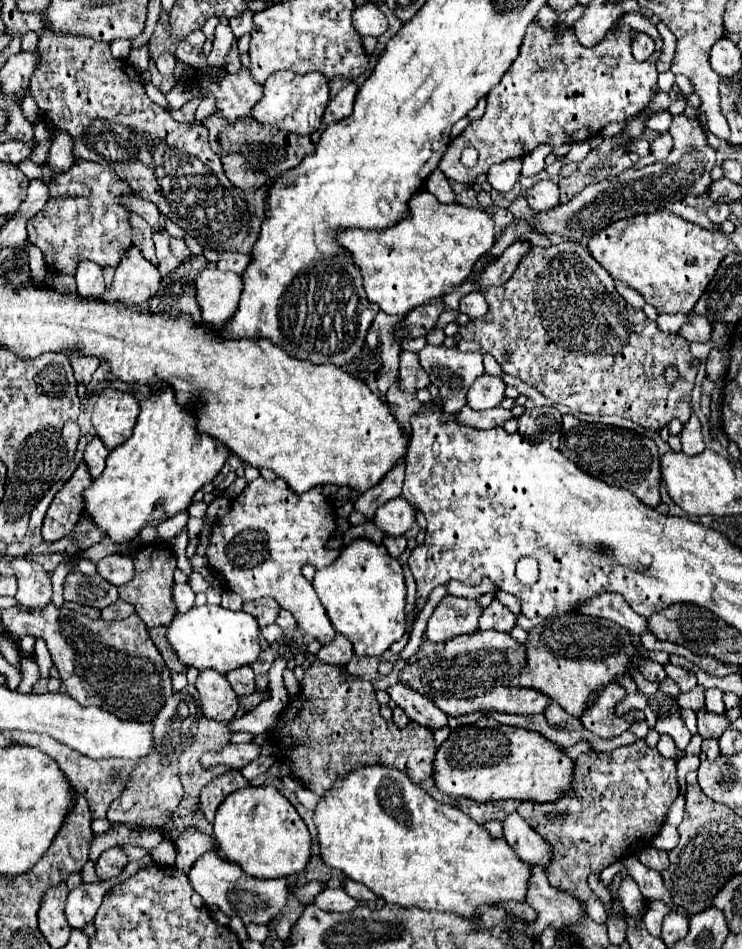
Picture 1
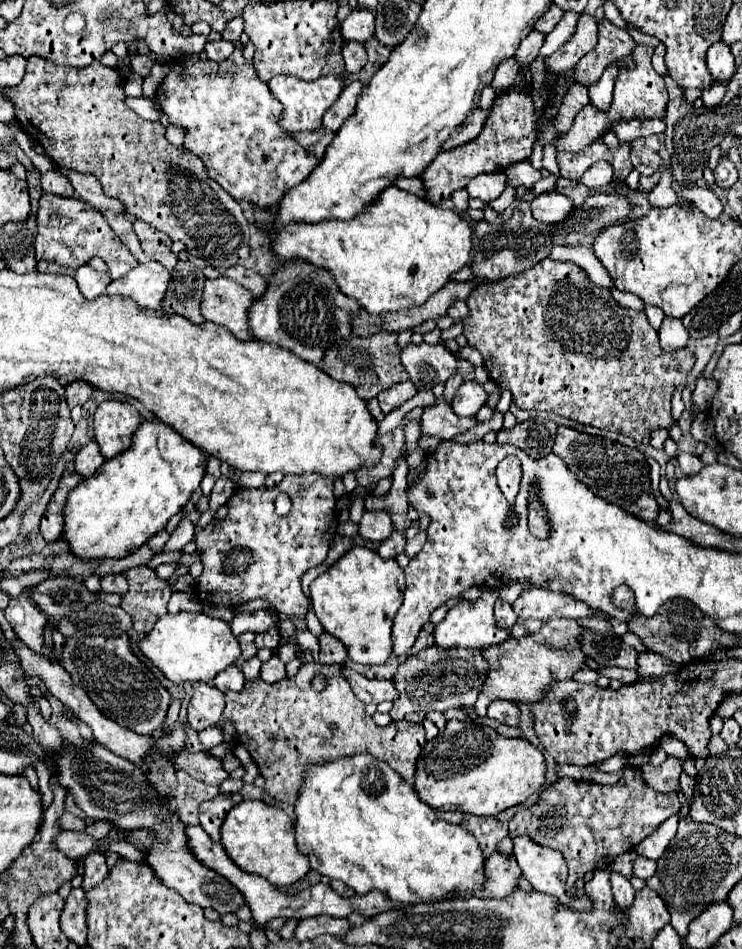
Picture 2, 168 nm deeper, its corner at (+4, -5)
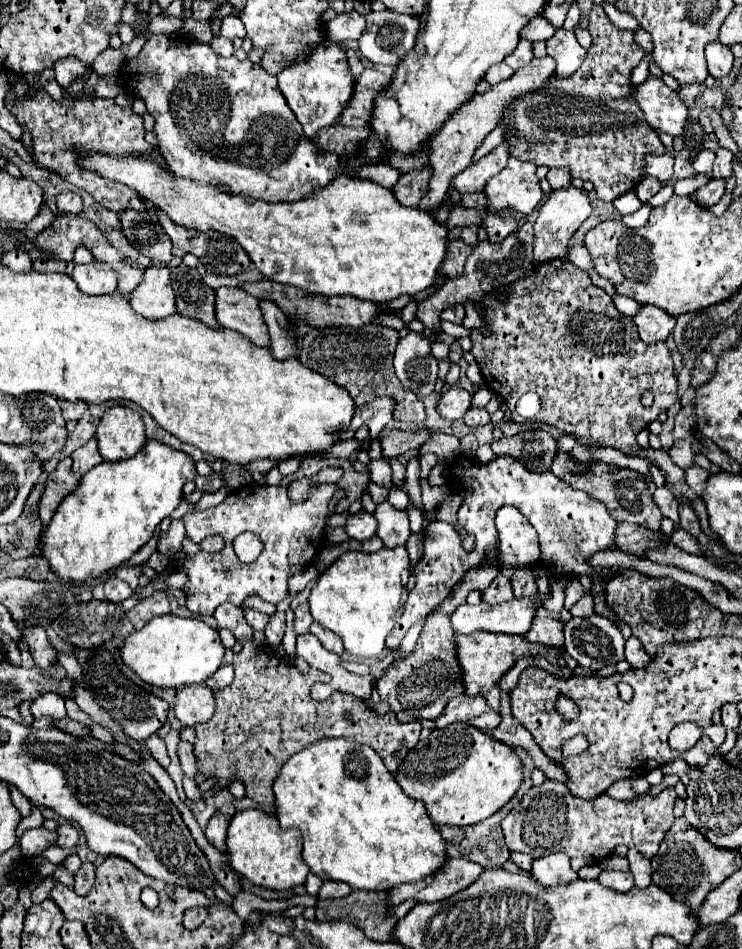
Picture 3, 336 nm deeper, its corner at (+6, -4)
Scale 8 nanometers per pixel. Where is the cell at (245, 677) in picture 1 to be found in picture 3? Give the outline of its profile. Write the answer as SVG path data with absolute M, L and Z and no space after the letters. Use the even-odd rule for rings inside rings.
M223 664L223 666L207 680L207 686L209 686L213 692L217 692L217 690L229 686L231 682L233 682L233 666L231 666L231 664Z

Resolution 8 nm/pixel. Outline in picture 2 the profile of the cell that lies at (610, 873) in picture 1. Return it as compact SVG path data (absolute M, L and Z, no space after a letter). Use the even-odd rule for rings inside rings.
M515 837L515 857L523 871L523 877L533 885L535 891L555 895L564 905L576 911L590 911L591 899L583 895L580 899L568 898L565 892L567 863L555 849L533 845L529 837Z

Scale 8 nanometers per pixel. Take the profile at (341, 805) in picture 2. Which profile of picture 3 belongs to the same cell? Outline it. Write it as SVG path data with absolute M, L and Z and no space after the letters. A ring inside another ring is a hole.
M337 738L303 748L285 762L273 792L281 828L297 828L303 834L303 860L321 880L345 882L355 890L389 890L403 882L425 880L449 860L447 844L443 844L441 832L427 816L425 804L405 796L379 754L367 744Z

